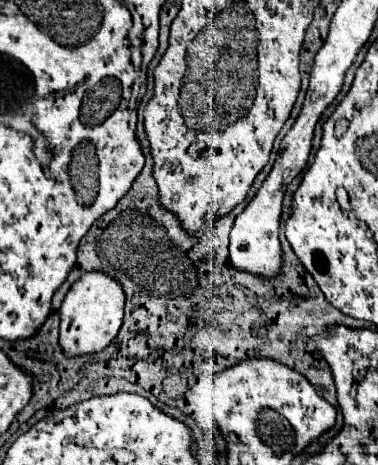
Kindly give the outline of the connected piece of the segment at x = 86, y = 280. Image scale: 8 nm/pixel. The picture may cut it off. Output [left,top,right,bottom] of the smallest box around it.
[60,271,124,357]

